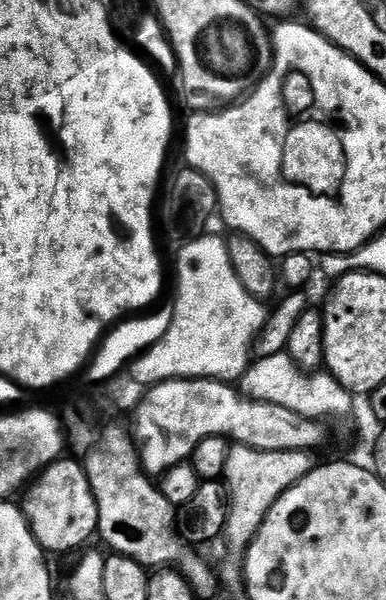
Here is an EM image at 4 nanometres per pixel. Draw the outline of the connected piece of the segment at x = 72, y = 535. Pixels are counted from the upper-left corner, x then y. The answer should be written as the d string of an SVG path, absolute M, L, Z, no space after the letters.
M69 456L59 458L29 483L25 494L26 499L20 502L20 509L43 551L51 555L66 554L69 550L81 551L87 545L85 542L97 535L98 509L81 461L73 462Z

